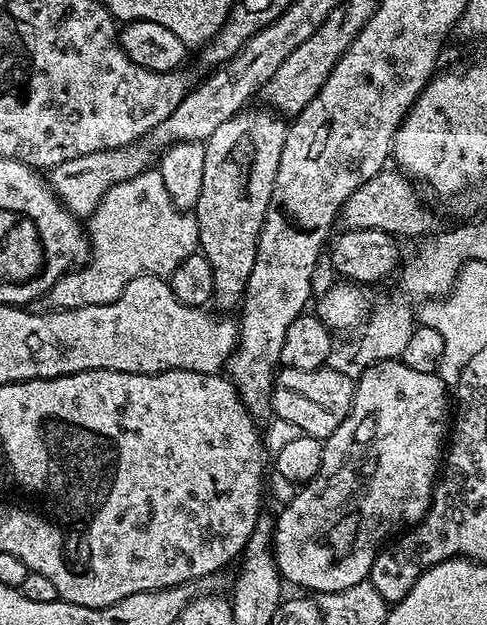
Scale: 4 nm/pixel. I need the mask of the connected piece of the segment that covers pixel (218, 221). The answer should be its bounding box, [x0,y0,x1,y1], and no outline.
[193,109,288,313]

